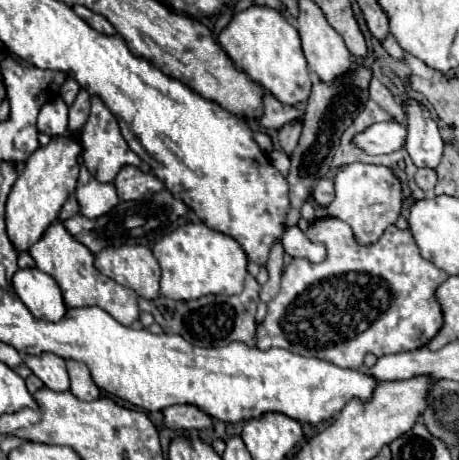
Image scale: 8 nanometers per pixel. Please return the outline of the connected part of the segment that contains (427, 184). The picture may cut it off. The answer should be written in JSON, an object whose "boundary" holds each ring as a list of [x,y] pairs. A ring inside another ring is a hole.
{"boundary":[[[419,168],[417,174],[415,174],[415,182],[421,190],[433,190],[435,184],[437,184],[437,174],[435,170],[429,170],[429,168]]]}

